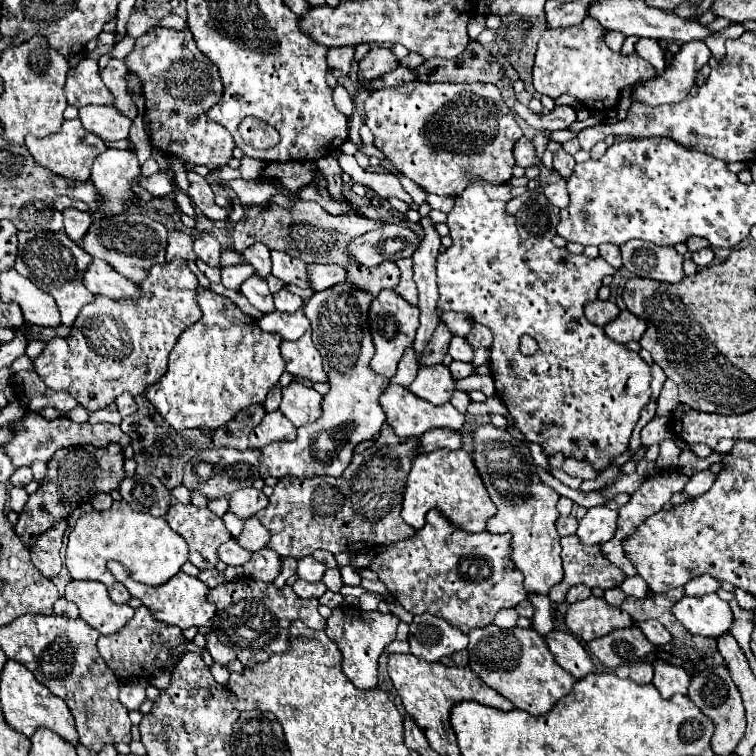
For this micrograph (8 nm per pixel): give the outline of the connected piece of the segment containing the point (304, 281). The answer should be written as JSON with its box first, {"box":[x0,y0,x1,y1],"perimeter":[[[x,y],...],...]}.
{"box":[271,251,311,289],"perimeter":[[[273,251],[271,259],[273,259],[273,275],[275,277],[279,277],[286,284],[295,285],[302,289],[309,288],[311,281],[309,281],[305,263],[301,263],[301,269],[299,269],[299,267],[295,267],[297,261],[293,257],[279,253],[279,251]]]}

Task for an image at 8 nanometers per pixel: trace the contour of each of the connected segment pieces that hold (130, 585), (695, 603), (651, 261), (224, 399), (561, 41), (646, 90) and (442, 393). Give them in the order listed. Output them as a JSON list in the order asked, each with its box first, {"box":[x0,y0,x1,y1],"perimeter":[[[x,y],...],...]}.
[{"box":[107,561,215,629],"perimeter":[[[109,561],[107,563],[107,569],[113,573],[113,577],[123,583],[127,587],[127,591],[131,593],[131,597],[139,599],[145,607],[151,609],[151,615],[165,623],[165,625],[175,625],[179,629],[189,629],[189,627],[199,627],[199,625],[205,625],[211,621],[211,617],[215,615],[215,605],[207,601],[207,593],[209,593],[209,587],[205,583],[201,583],[197,577],[191,577],[183,571],[179,571],[175,577],[171,577],[167,583],[159,585],[159,587],[151,587],[151,585],[145,585],[145,583],[139,583],[139,581],[133,581],[131,575],[127,573],[127,569],[117,563],[117,561]]]},{"box":[671,593,733,637],"perimeter":[[[717,593],[701,597],[685,595],[671,611],[681,621],[681,625],[693,635],[719,637],[727,633],[733,623],[729,603],[719,599]]]},{"box":[621,241,683,283],"perimeter":[[[627,241],[621,247],[623,267],[637,275],[665,283],[681,281],[683,257],[673,247],[659,247],[645,241]]]},{"box":[145,287,285,431],"perimeter":[[[197,287],[197,303],[203,313],[201,319],[181,333],[169,355],[167,373],[159,383],[151,385],[145,391],[145,397],[177,431],[217,429],[229,423],[241,409],[247,409],[255,403],[263,403],[267,393],[279,383],[279,377],[285,371],[285,361],[279,355],[281,337],[277,333],[263,333],[263,329],[259,329],[259,325],[255,325],[249,315],[241,313],[241,309],[231,299],[227,299],[225,295],[217,295],[211,289]]]},{"box":[533,17,655,111],"perimeter":[[[585,17],[571,29],[549,29],[537,43],[533,67],[535,91],[549,95],[551,99],[557,99],[563,93],[573,95],[583,107],[591,111],[609,111],[617,105],[625,85],[647,81],[651,77],[655,77],[653,65],[641,59],[637,53],[625,57],[611,51],[603,41],[603,27],[591,17]]]},{"box":[633,41,711,105],"perimeter":[[[703,41],[685,43],[663,75],[635,87],[633,99],[649,105],[683,101],[689,95],[699,69],[708,63],[709,57],[711,51]]]},{"box":[407,365,453,405],"perimeter":[[[433,365],[433,367],[419,367],[419,373],[415,381],[407,387],[407,391],[415,393],[415,397],[425,399],[433,405],[443,405],[453,395],[453,383],[449,369],[445,365]]]}]

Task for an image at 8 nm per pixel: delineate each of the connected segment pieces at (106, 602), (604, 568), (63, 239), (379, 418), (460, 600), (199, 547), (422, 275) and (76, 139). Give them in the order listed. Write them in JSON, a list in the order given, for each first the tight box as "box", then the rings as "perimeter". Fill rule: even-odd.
[{"box":[65,581,135,635],"perimeter":[[[69,581],[65,587],[67,601],[75,603],[81,611],[81,619],[97,629],[101,635],[117,633],[135,613],[129,605],[117,605],[107,595],[107,589],[99,581]]]},{"box":[549,535,625,603],"perimeter":[[[575,535],[561,539],[561,559],[563,559],[565,577],[549,593],[549,599],[553,603],[563,601],[567,589],[577,583],[583,583],[589,587],[613,589],[625,579],[625,573],[603,557],[599,545],[595,547],[583,545],[577,541]]]},{"box":[15,231,95,327],"perimeter":[[[19,231],[17,245],[19,245],[19,253],[15,259],[15,271],[19,271],[23,277],[27,277],[45,293],[49,293],[59,307],[61,325],[71,327],[81,307],[95,299],[95,295],[91,295],[91,291],[85,289],[81,281],[83,271],[91,263],[91,257],[75,241],[71,241],[63,231],[55,231],[55,233]]]},{"box":[261,283,389,477],"perimeter":[[[343,283],[315,293],[305,303],[305,315],[311,319],[315,347],[323,357],[329,393],[323,397],[321,419],[299,427],[295,441],[271,443],[261,449],[261,477],[341,477],[351,463],[355,447],[361,441],[373,439],[381,431],[385,413],[379,407],[379,395],[389,385],[389,379],[379,377],[379,373],[369,367],[375,353],[367,323],[371,299],[369,293],[351,287],[351,283]]]},{"box":[369,509,527,633],"perimeter":[[[437,509],[427,513],[423,529],[409,539],[391,543],[387,551],[375,555],[369,567],[409,613],[431,613],[463,633],[491,625],[499,609],[517,607],[527,597],[523,575],[511,561],[511,533],[461,533]]]},{"box":[165,503,231,571],"perimeter":[[[183,503],[171,505],[165,517],[169,527],[187,541],[189,561],[201,571],[213,569],[219,561],[219,545],[231,539],[221,517],[215,517],[215,513],[211,513],[207,507],[199,509]]]},{"box":[413,217,439,355],"perimeter":[[[423,217],[419,221],[423,227],[423,239],[417,251],[413,253],[413,279],[419,289],[419,311],[421,311],[421,325],[417,329],[415,337],[415,353],[419,355],[427,341],[431,339],[431,333],[439,325],[439,315],[437,315],[437,301],[439,301],[439,291],[437,291],[437,277],[435,277],[435,259],[439,253],[439,233],[435,229],[435,223],[431,217]]]},{"box":[25,119,107,181],"perimeter":[[[79,119],[63,121],[63,127],[61,127],[59,133],[43,137],[43,139],[27,135],[25,137],[25,145],[27,145],[27,149],[31,151],[31,155],[35,157],[35,161],[39,165],[51,169],[53,173],[57,173],[61,177],[79,179],[79,181],[87,181],[91,177],[89,173],[91,173],[91,165],[93,165],[95,157],[107,149],[105,143],[97,135],[91,135],[89,131],[83,129],[83,125],[81,125]]]}]

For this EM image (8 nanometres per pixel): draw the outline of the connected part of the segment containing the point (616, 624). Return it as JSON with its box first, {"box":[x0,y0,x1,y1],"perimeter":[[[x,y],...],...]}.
{"box":[565,597,631,643],"perimeter":[[[589,597],[569,605],[565,613],[565,625],[571,635],[589,643],[615,629],[631,627],[631,617],[623,609],[611,607],[605,599]]]}

